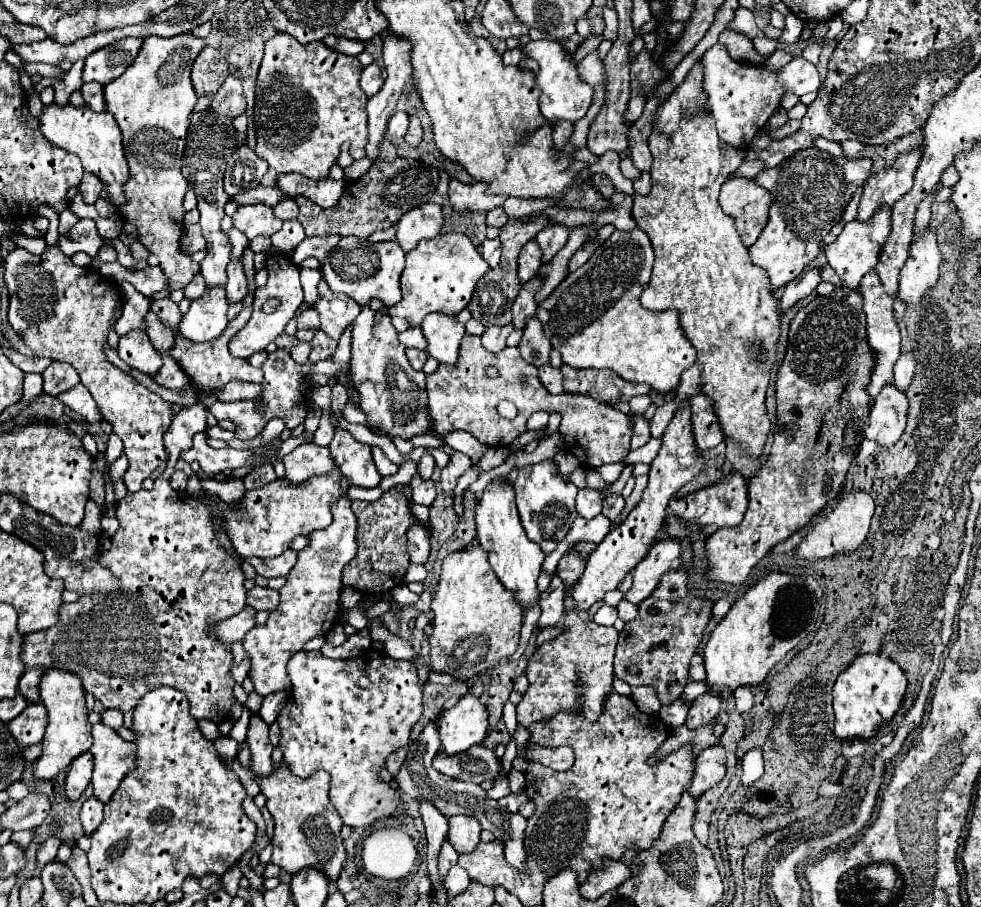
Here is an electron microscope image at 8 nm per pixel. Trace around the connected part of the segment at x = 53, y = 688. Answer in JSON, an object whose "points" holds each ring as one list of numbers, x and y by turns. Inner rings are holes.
{"points":[[45,669,41,677,41,703,47,707,49,723,43,737,43,753,35,761,35,775,39,779,55,779,77,755,91,749,91,723,87,723,85,689,75,673,63,673,61,669]]}

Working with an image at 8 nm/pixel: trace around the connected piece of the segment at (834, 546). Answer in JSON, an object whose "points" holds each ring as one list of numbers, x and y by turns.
{"points":[[851,493,849,497,833,497,829,499,829,503,821,509,821,519,813,517,813,531,809,531,803,541,799,543,797,547,797,555,803,557,803,559,821,559,821,557,831,557,835,553,849,553,849,551,855,551,867,531,869,531,869,525,871,525,871,517,873,517,873,509,875,509,875,503,873,499,867,495,867,493]]}

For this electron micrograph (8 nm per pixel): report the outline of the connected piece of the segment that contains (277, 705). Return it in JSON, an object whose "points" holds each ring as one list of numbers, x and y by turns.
{"points":[[281,691,281,693,273,693,273,695,267,695,267,697,263,699,261,709,259,709,259,715,263,717,263,721,267,721,267,723,271,725,271,723,277,719,279,711,283,709,285,701,287,701,287,693,285,693,285,691]]}

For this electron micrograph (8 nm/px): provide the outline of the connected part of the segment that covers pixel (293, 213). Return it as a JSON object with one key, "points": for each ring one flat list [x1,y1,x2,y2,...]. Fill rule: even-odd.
{"points":[[283,197,283,201,279,201,275,207,273,207,273,213,275,217,279,219,295,219,297,217,297,203,291,199,291,197]]}

